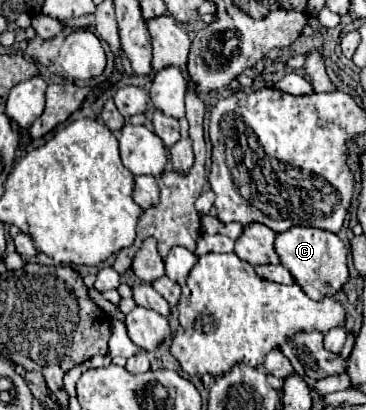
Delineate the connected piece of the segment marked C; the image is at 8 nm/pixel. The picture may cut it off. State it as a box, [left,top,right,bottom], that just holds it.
[274,226,348,300]

